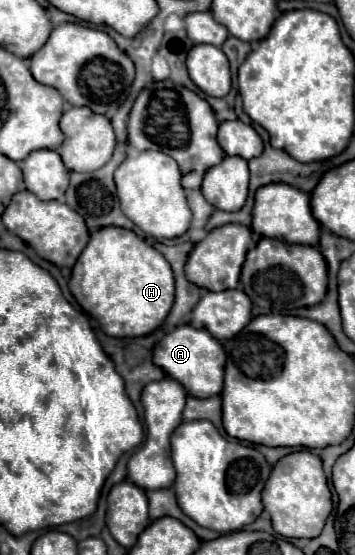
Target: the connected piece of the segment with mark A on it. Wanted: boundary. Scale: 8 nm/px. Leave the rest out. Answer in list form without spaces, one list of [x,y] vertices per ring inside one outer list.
[[[190,324],[174,328],[154,346],[154,364],[162,368],[170,378],[176,378],[184,386],[184,390],[194,398],[210,398],[222,392],[224,362],[226,354],[220,342],[212,338],[206,330],[196,330]]]

